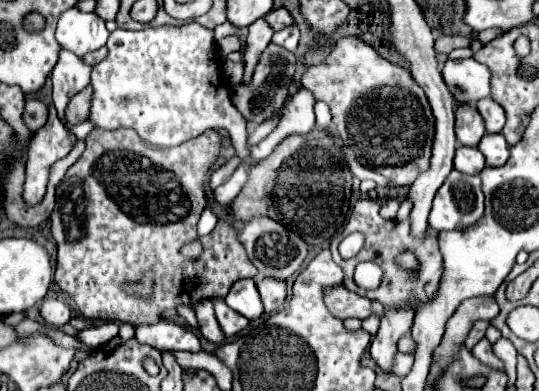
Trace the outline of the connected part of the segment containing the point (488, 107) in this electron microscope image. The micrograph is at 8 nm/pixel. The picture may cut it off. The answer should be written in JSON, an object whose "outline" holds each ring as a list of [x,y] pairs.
{"outline":[[[484,98],[478,102],[478,112],[484,118],[486,132],[500,132],[502,130],[506,116],[504,116],[504,110],[500,104],[496,104],[492,98]]]}

